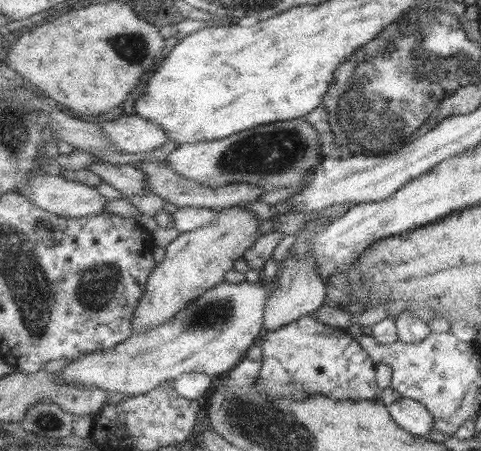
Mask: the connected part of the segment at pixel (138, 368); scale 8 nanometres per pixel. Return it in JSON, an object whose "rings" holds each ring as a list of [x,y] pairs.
{"rings":[[[283,269],[271,282],[233,284],[225,280],[179,312],[171,322],[153,328],[147,334],[135,333],[111,350],[95,351],[74,359],[61,369],[58,377],[69,385],[78,384],[79,387],[132,397],[149,395],[163,384],[191,372],[203,372],[213,377],[226,371],[233,372],[265,328],[269,296],[281,286],[281,272]]]}

